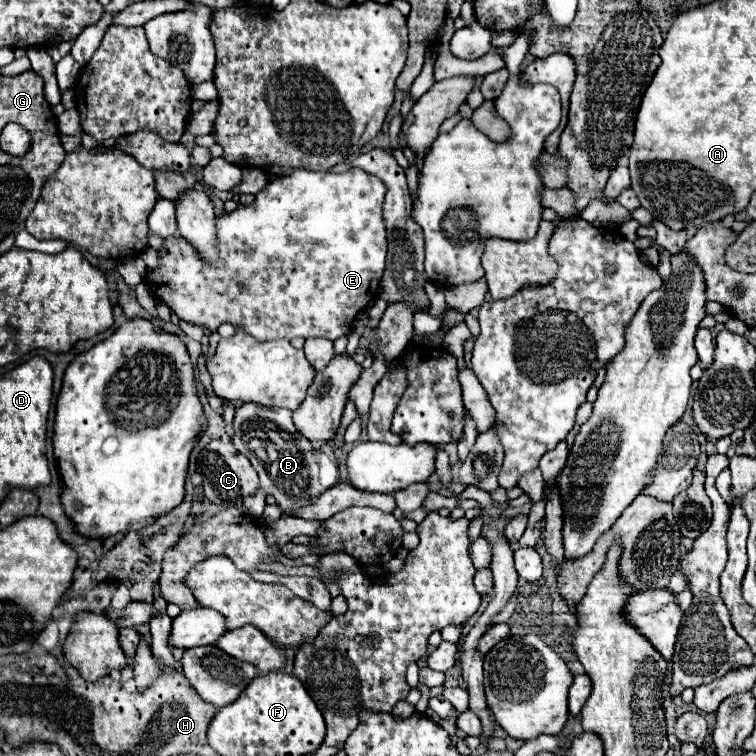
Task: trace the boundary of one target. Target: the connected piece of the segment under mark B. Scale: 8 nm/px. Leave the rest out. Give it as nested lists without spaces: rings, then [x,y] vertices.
[[[242,404],[234,414],[232,428],[232,442],[236,450],[250,460],[260,476],[258,492],[250,496],[250,504],[244,504],[248,516],[258,518],[262,514],[266,494],[272,494],[282,510],[296,510],[306,506],[316,494],[322,494],[340,482],[332,446],[324,444],[322,450],[312,450],[312,444],[294,428],[288,410],[266,408],[260,404]]]

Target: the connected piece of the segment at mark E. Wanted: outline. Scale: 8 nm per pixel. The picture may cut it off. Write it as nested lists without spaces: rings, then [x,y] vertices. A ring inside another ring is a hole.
[[[350,168],[342,174],[332,174],[332,172],[314,172],[314,170],[294,170],[294,174],[290,176],[280,176],[272,182],[268,182],[268,186],[264,190],[260,190],[254,198],[252,204],[248,206],[238,206],[234,212],[226,212],[222,216],[216,218],[216,238],[218,238],[218,262],[210,264],[204,262],[198,254],[198,250],[186,242],[180,234],[168,236],[162,244],[162,248],[158,250],[158,258],[160,258],[160,268],[158,270],[150,270],[146,272],[144,282],[150,286],[152,294],[158,296],[160,300],[164,300],[172,312],[176,312],[176,316],[184,322],[190,324],[200,324],[204,328],[208,328],[210,332],[216,332],[222,324],[232,324],[242,328],[246,334],[254,336],[260,342],[268,342],[268,340],[278,340],[278,338],[286,338],[292,340],[296,336],[302,338],[326,338],[326,340],[336,340],[344,334],[352,332],[352,322],[358,318],[358,314],[364,312],[364,308],[368,308],[376,296],[378,296],[378,284],[384,272],[384,260],[386,260],[386,230],[384,230],[384,222],[382,222],[382,204],[384,204],[384,194],[386,194],[386,186],[380,178],[360,170],[360,168]]]

